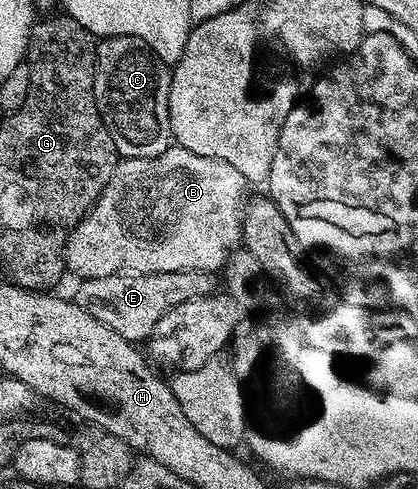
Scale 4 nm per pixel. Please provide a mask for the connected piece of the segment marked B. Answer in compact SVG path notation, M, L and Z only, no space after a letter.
M171 144L155 157L119 160L96 203L66 240L66 267L78 279L113 273L167 273L204 271L217 274L242 239L242 215L248 183L232 163L196 155L180 144Z

